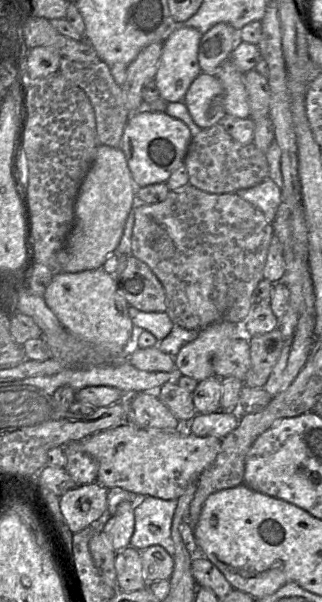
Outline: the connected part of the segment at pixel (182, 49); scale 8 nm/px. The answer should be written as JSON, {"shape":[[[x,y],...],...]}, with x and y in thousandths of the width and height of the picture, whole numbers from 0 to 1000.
{"shape":[[[550,42],[509,66],[478,135],[519,169],[568,169],[590,140],[627,120],[615,103],[627,58],[599,45]]]}

